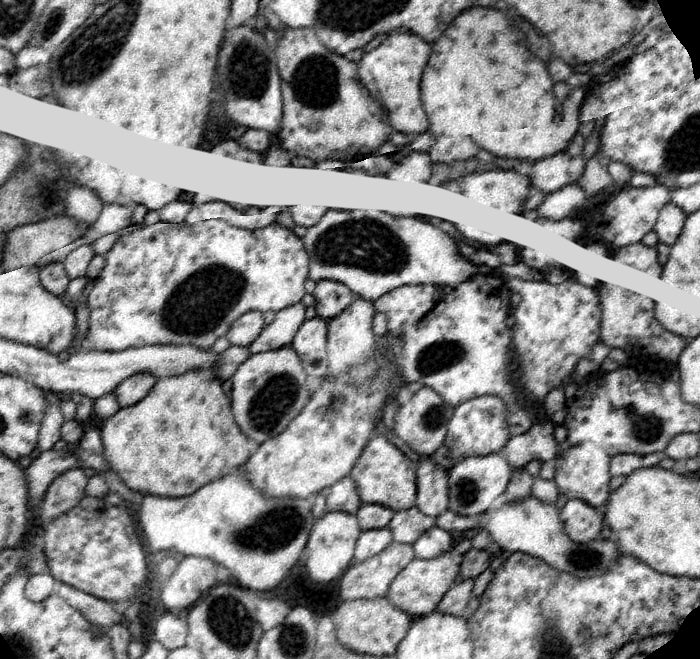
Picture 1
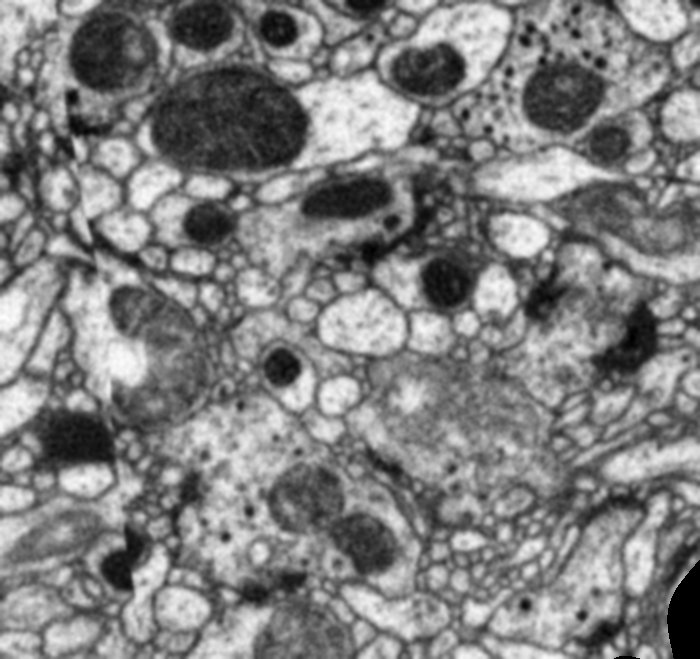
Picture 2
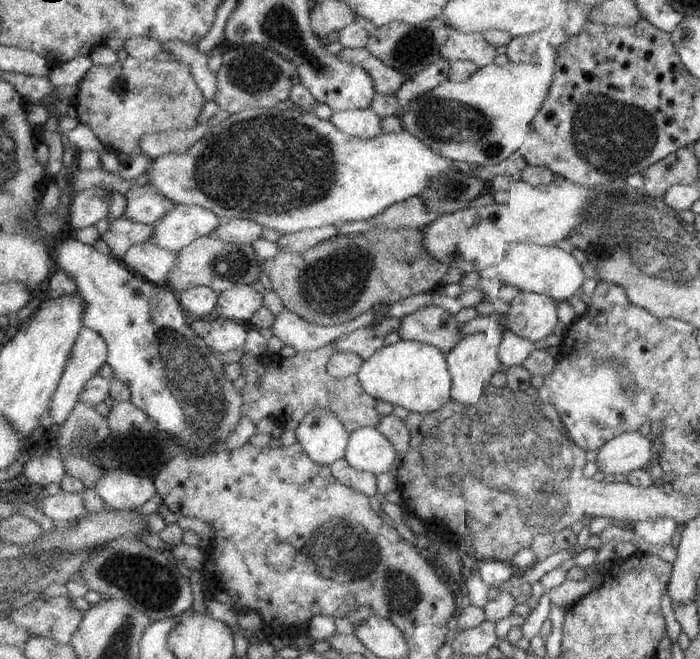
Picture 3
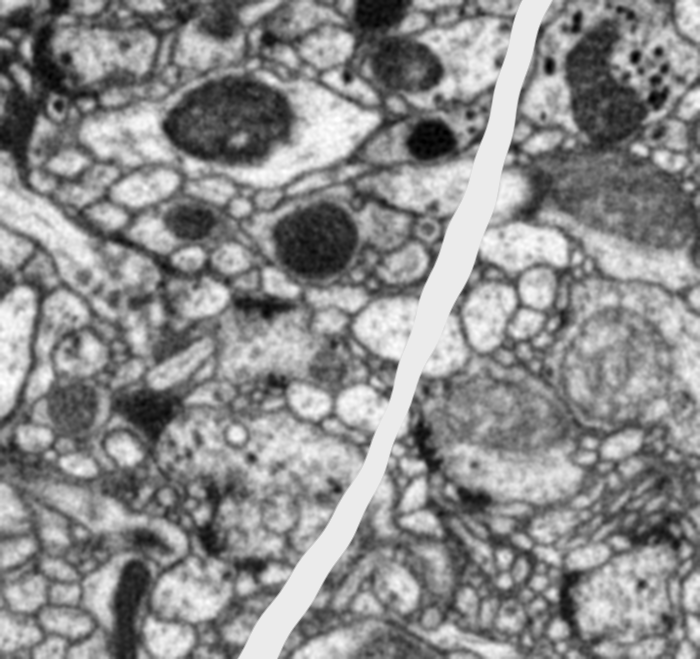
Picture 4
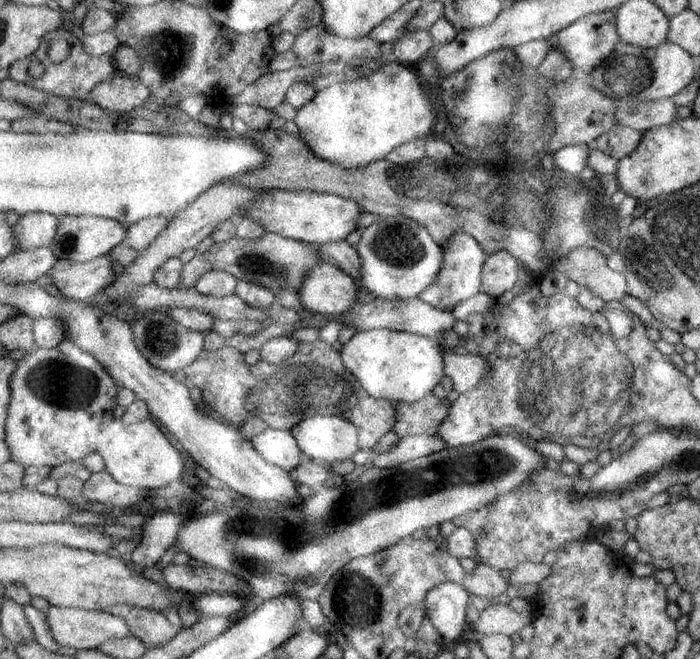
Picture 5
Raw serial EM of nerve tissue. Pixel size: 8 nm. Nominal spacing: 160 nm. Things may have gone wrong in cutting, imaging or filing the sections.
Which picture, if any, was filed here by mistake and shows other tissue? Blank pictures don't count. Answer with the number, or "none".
1

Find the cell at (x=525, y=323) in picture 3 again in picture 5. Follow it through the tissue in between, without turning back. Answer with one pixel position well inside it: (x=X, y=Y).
(x=500, y=273)

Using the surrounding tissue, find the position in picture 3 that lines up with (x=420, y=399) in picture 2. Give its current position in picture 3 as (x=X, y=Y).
(x=460, y=450)

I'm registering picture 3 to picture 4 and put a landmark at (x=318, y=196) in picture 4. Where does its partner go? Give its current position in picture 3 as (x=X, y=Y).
(x=331, y=245)

